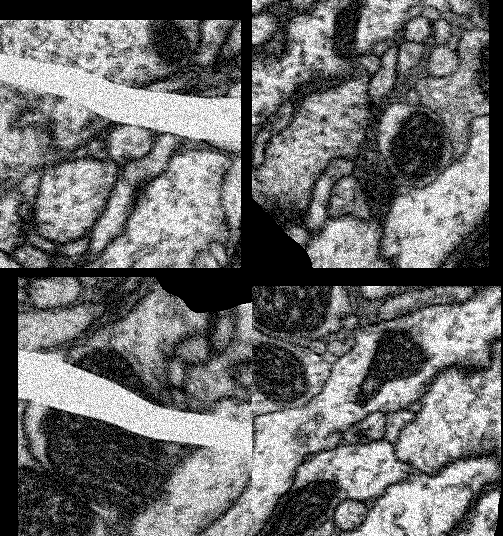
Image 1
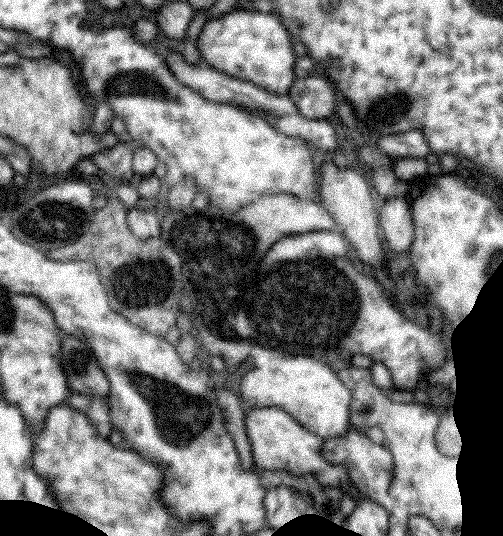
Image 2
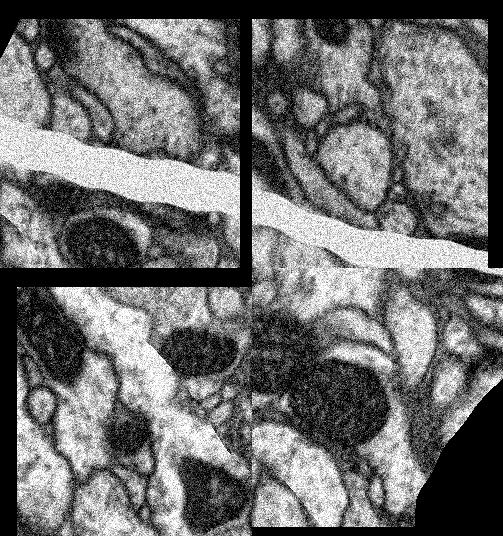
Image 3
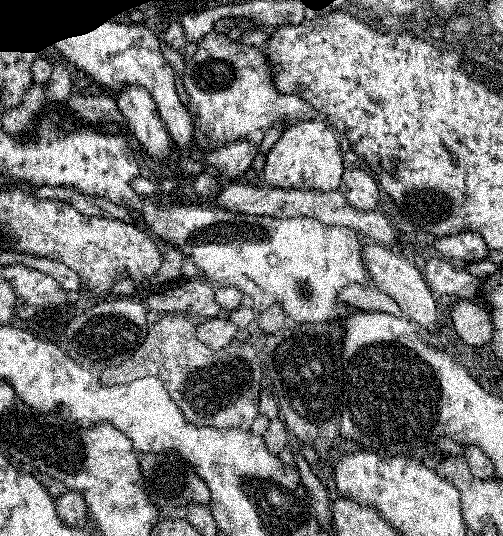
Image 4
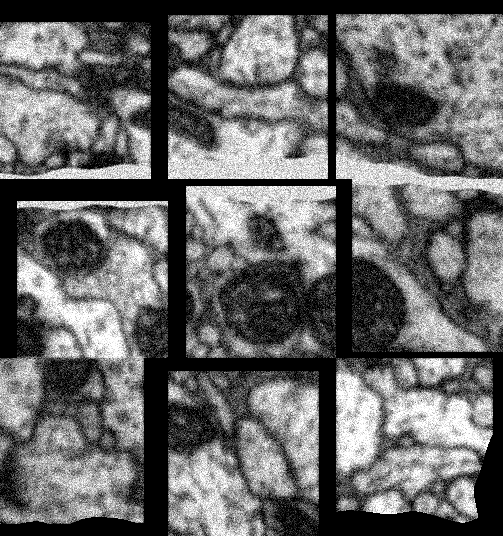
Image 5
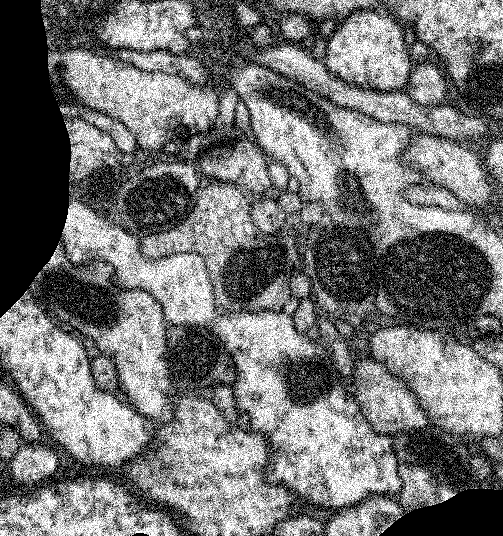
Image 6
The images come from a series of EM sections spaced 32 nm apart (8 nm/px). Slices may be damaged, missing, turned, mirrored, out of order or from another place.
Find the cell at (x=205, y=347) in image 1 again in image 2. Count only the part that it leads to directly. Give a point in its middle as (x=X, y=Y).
(x=382, y=378)

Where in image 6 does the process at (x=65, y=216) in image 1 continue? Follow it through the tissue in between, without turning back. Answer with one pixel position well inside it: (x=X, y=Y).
(x=368, y=52)

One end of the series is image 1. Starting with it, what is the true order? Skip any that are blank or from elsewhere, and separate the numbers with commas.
1, 2, 3, 4, 5, 6

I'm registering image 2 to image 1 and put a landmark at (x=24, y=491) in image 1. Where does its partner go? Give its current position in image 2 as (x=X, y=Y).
(x=233, y=238)

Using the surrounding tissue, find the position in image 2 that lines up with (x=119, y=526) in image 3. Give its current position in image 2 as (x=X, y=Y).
(x=89, y=461)

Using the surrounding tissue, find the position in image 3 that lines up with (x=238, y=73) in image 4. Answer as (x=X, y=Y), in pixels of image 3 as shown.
(x=349, y=39)

